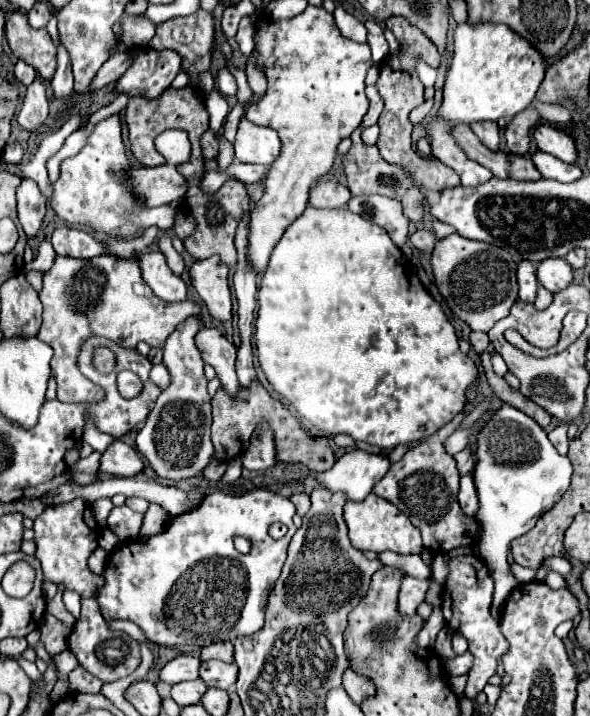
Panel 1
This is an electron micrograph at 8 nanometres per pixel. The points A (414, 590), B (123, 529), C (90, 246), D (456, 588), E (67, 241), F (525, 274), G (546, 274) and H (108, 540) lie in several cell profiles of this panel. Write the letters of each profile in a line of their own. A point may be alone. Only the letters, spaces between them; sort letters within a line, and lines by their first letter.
A
B
C E
D
F
G
H

